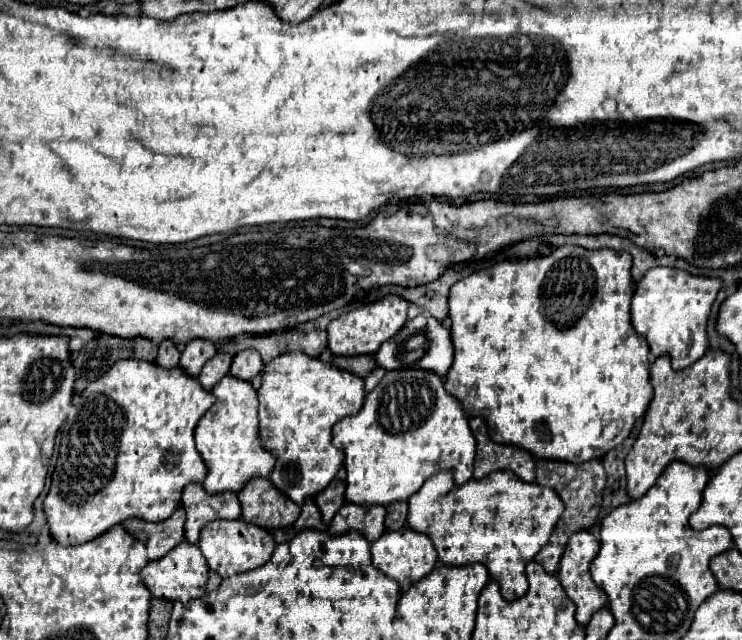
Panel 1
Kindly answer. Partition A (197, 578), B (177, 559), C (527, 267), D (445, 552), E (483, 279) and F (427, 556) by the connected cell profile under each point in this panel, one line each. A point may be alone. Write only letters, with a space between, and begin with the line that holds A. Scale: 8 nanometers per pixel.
A B
C E
D
F

